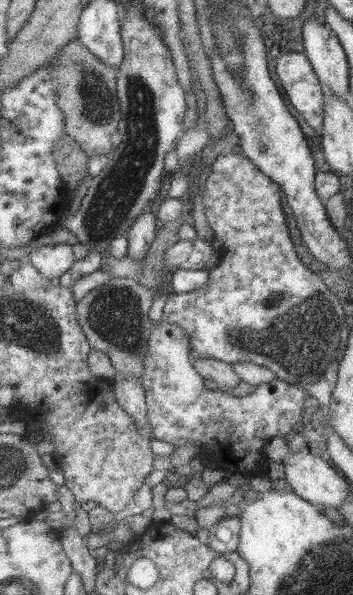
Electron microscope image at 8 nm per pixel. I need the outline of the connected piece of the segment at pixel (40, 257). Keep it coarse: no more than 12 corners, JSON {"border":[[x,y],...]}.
{"border":[[74,245],[32,250],[29,259],[49,279],[78,261]]}

